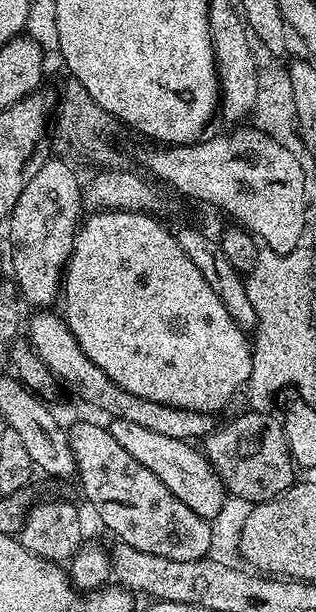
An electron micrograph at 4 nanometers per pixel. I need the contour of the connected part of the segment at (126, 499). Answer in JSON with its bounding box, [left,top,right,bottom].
[68,422,213,560]

